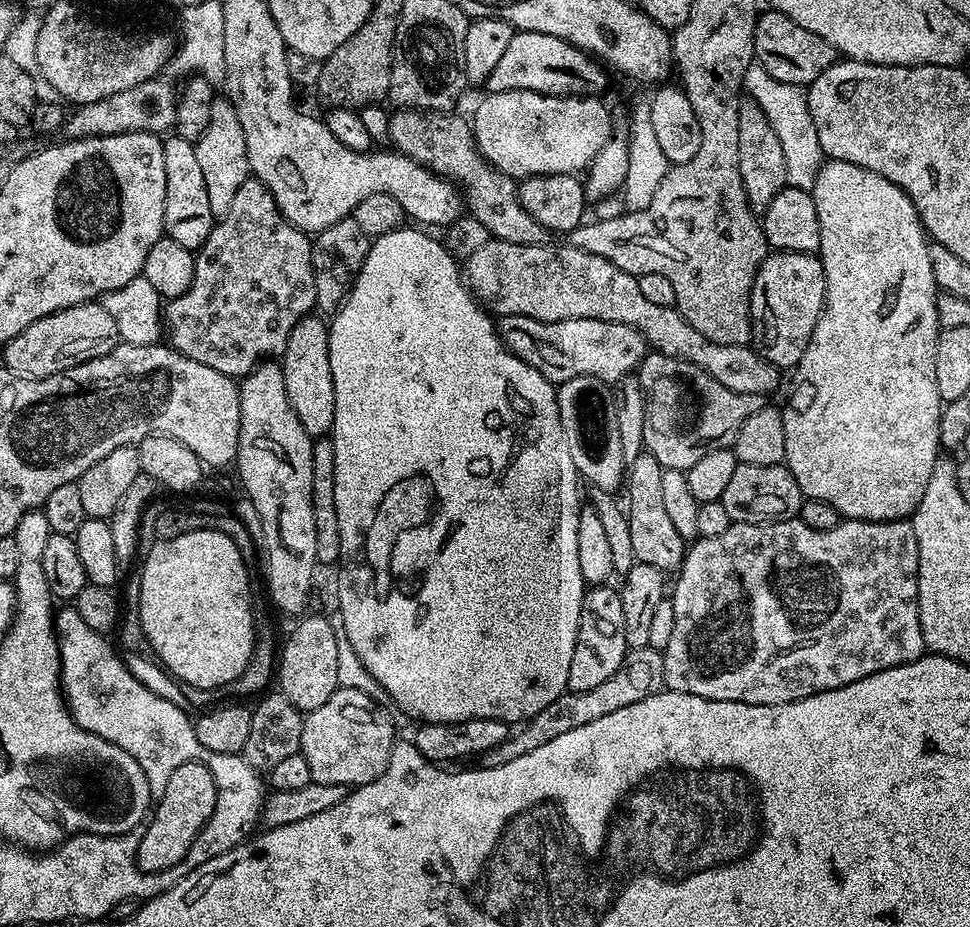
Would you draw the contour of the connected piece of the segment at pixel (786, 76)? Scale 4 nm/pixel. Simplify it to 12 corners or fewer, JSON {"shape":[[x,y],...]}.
{"shape":[[786,14],[756,18],[755,59],[807,86],[836,63],[826,38]]}

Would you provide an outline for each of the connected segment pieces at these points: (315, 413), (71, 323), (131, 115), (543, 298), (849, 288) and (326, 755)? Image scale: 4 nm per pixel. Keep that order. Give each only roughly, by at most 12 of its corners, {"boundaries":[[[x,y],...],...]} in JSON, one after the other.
{"boundaries":[[[304,316],[280,357],[286,394],[313,438],[331,433],[328,324]],[[103,303],[26,326],[2,364],[41,380],[110,354],[120,331]],[[147,80],[67,117],[72,138],[167,133],[178,92]],[[489,238],[463,261],[501,316],[594,318],[765,398],[781,369],[710,342],[639,279],[567,242]],[[825,159],[784,464],[902,520],[942,452],[930,240]],[[339,687],[304,716],[312,782],[352,790],[386,770],[398,732]]]}

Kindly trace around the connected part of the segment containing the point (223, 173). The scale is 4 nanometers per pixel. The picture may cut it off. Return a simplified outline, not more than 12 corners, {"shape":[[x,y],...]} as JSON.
{"shape":[[231,100],[212,103],[195,146],[210,210],[230,210],[250,178],[246,134]]}

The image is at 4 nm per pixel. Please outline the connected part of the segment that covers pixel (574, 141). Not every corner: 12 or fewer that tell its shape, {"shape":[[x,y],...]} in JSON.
{"shape":[[493,92],[471,117],[513,178],[580,174],[611,139],[594,96]]}

